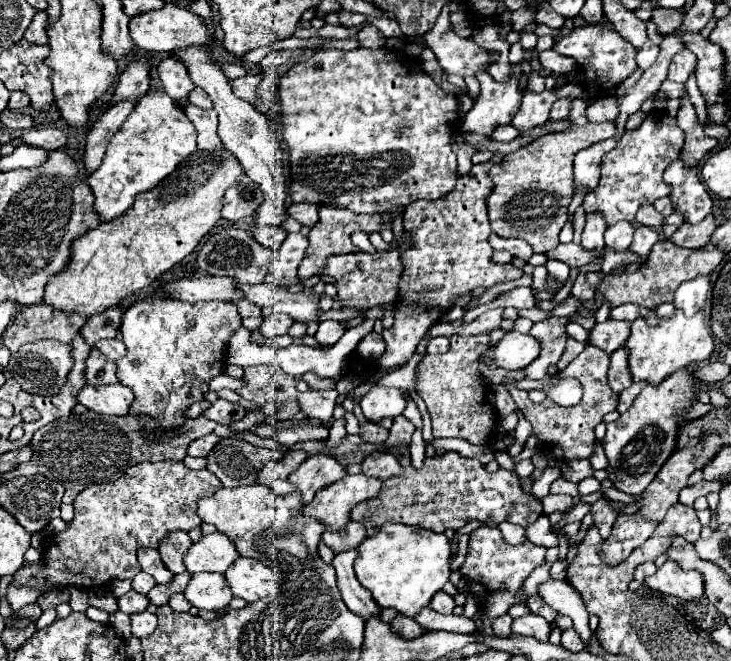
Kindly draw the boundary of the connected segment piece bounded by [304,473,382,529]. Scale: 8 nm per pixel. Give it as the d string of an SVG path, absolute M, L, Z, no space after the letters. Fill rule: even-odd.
M364 473L342 477L340 481L326 485L304 507L304 513L320 519L330 529L342 529L350 521L350 511L356 503L376 497L382 489L382 479L368 477Z

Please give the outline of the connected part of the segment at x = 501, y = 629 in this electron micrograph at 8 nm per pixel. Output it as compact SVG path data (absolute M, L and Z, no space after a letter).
M502 615L496 619L496 623L492 623L492 629L498 637L510 637L512 635L512 617L510 615Z

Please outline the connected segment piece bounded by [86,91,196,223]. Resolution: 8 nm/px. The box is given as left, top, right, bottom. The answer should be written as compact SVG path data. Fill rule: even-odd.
M148 91L112 137L107 146L102 165L86 177L86 183L94 191L94 211L100 221L112 221L132 207L136 195L154 189L176 165L196 151L196 129L186 113L160 91Z

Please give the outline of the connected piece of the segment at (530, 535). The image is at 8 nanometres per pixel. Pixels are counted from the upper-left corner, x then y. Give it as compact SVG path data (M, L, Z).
M540 515L532 525L526 527L526 539L532 541L534 545L544 545L544 547L558 545L558 537L552 533L552 527L546 515Z

